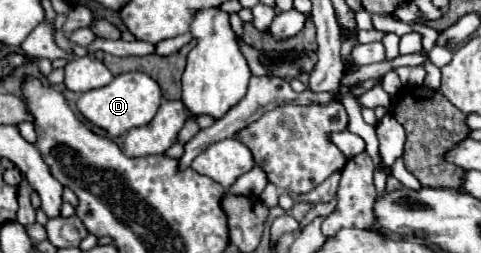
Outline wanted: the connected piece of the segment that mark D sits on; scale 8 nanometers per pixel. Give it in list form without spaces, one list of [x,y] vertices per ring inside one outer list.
[[[128,72],[116,76],[108,86],[84,92],[76,102],[76,108],[86,120],[104,128],[110,136],[122,136],[130,128],[146,126],[154,118],[160,104],[162,104],[162,94],[156,80],[152,80],[144,72]]]

